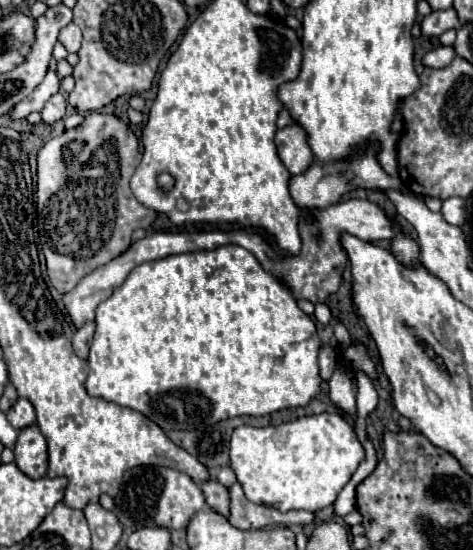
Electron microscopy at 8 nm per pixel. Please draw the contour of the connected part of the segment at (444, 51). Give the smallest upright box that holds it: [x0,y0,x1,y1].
[422,46,454,68]

